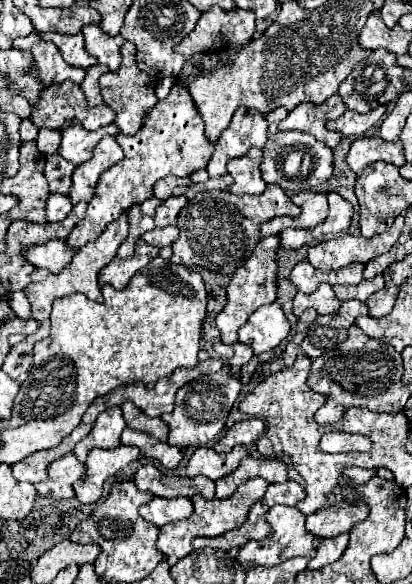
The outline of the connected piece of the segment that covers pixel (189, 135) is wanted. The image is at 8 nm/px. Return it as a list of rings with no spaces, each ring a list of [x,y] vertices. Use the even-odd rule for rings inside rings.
[[[186,61],[168,97],[158,101],[156,107],[148,113],[148,119],[144,119],[144,127],[132,137],[116,135],[118,145],[124,149],[124,159],[100,177],[96,195],[88,203],[86,217],[72,229],[72,233],[66,239],[70,247],[78,249],[88,241],[96,239],[106,229],[106,225],[116,221],[128,207],[152,197],[152,189],[158,179],[166,175],[188,177],[198,169],[206,169],[214,153],[214,143],[208,141],[204,133],[204,121],[196,109],[192,95],[188,95],[188,87],[184,85],[188,79],[198,75],[200,67],[192,61]]]

